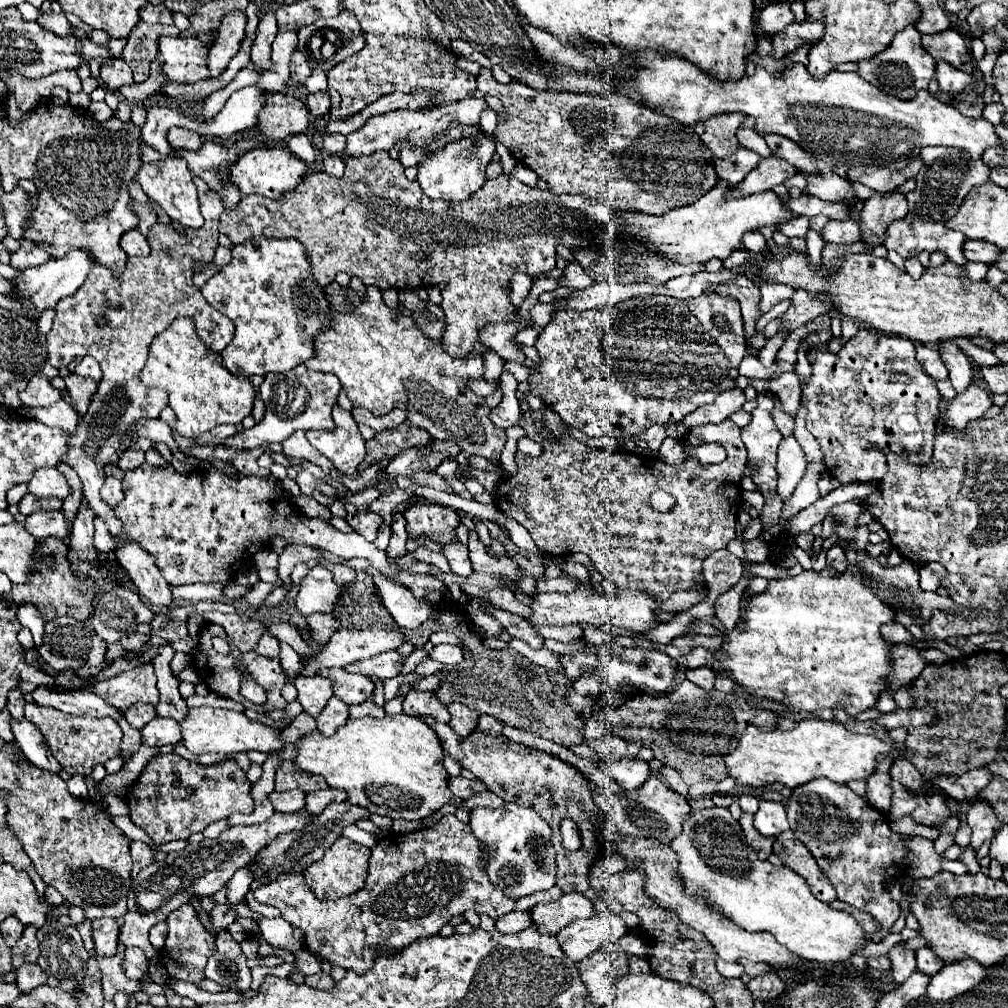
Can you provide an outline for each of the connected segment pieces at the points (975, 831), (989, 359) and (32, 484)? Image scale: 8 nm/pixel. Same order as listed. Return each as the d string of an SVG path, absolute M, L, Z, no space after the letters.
M976 798L968 810L968 826L972 828L970 846L978 850L984 840L992 840L996 836L1002 824L996 818L992 806L988 806L988 802L984 802L982 798Z
M962 338L962 342L960 342L960 350L964 350L978 366L998 366L998 364L1002 364L1002 362L994 356L994 352L986 352L986 350L982 350L982 348L970 344L966 338Z
M40 468L40 470L36 470L32 480L28 482L28 490L38 498L48 498L48 496L66 498L70 494L66 478L56 468Z

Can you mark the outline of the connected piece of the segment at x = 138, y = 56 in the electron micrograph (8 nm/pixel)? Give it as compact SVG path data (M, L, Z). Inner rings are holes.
M138 22L128 34L128 44L122 52L122 60L132 68L134 82L144 82L148 78L150 62L156 58L158 52L156 40L162 34L176 36L180 32L174 26L166 26L166 24L148 26L146 22Z

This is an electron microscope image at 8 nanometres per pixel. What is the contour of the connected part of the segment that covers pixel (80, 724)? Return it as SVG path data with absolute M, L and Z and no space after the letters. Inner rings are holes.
M26 704L26 718L34 722L40 732L44 734L52 756L58 760L58 764L70 772L70 774L90 774L96 762L106 762L121 751L123 733L116 726L116 720L112 718L88 718L88 716L68 716L60 710L46 708L40 704Z

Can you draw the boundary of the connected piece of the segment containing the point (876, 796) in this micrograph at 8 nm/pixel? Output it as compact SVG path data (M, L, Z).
M884 758L880 760L876 774L870 776L868 780L868 802L872 802L872 806L876 806L876 810L880 810L884 816L890 810L890 776L888 776L888 768L892 766L892 762L884 762Z

